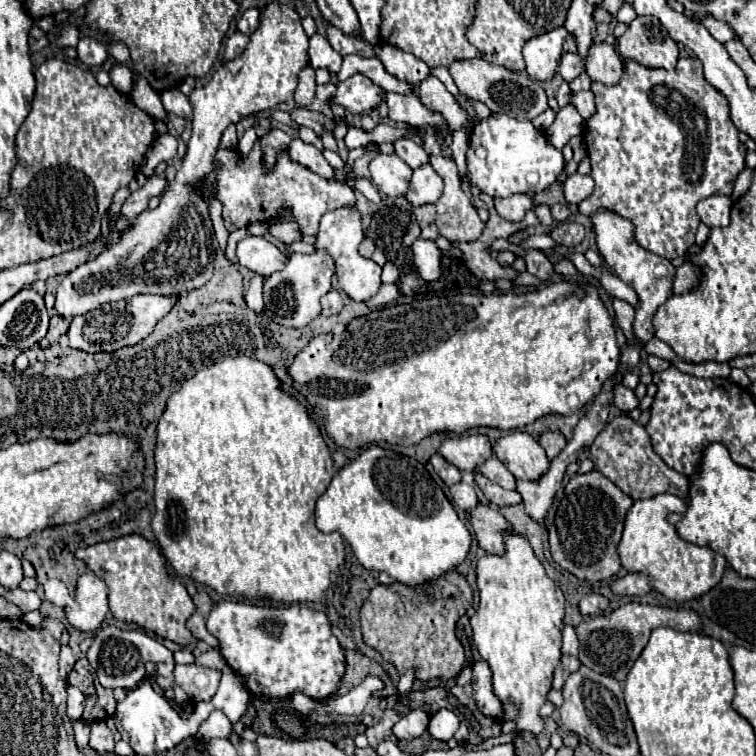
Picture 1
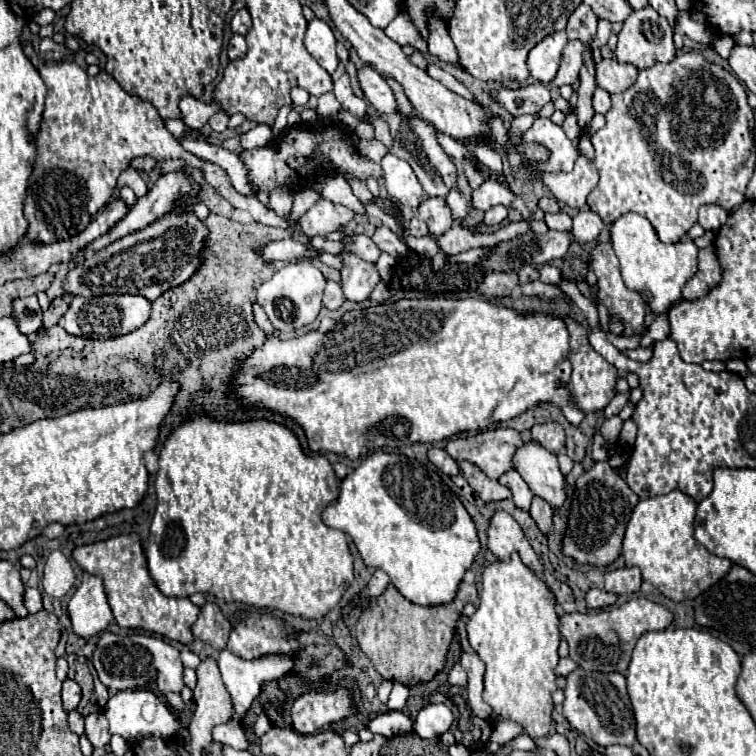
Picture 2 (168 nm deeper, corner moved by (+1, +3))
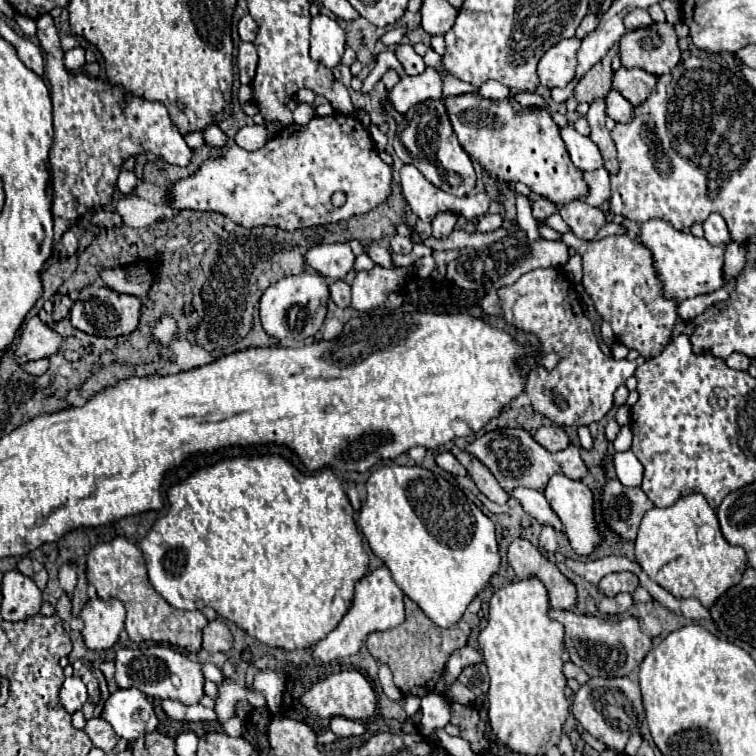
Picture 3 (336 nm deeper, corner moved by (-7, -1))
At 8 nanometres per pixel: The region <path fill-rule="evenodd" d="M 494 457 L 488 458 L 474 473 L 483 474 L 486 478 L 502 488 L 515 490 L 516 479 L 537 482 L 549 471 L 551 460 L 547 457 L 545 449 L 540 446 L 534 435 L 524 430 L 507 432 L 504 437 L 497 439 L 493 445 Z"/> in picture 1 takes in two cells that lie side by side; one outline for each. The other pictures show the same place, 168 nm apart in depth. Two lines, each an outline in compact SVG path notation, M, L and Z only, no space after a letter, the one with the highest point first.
M524 430L507 432L493 445L499 459L516 479L537 482L549 471L551 460L534 435Z
M496 457L488 458L480 468L476 468L474 473L483 474L486 478L502 488L515 490L516 478L512 472Z

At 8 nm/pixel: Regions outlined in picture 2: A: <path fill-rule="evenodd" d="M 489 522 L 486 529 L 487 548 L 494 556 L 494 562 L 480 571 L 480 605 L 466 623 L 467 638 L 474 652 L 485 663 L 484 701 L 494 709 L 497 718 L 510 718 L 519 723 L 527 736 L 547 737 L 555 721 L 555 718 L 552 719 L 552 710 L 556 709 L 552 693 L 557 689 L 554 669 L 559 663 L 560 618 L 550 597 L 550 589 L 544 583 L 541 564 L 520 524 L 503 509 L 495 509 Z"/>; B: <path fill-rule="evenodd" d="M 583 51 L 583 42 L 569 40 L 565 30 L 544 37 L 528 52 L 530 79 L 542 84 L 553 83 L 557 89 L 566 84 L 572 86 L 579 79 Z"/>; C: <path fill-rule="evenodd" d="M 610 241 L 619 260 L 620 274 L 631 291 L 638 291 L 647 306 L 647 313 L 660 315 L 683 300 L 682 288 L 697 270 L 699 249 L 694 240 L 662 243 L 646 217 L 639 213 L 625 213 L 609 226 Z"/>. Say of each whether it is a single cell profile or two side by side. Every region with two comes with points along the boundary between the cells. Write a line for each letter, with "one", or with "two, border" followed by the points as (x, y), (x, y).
A: two, border (494, 559), (507, 561), (516, 552), (521, 560), (542, 578)
B: two, border (569, 40), (563, 46), (560, 53), (558, 68), (552, 82)
C: one

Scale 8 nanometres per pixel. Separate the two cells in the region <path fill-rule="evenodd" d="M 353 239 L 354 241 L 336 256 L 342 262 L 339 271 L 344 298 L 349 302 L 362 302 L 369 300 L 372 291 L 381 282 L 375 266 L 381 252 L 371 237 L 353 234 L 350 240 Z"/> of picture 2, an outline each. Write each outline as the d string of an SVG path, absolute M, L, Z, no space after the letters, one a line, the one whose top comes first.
M353 234L350 240L353 240L350 245L347 245L348 250L359 255L361 259L370 263L376 263L381 255L380 249L374 244L371 237L362 234Z
M343 248L336 256L342 262L342 268L339 271L342 276L341 286L344 298L349 302L369 300L372 291L381 282L375 263L364 261L348 248Z

